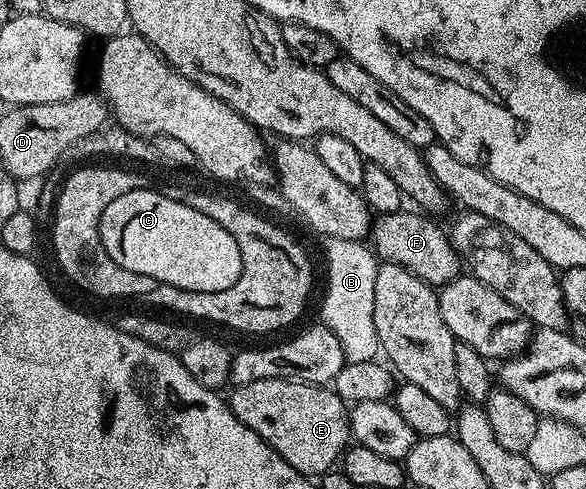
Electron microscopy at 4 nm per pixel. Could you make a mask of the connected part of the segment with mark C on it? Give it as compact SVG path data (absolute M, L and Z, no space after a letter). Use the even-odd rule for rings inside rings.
M138 185L132 193L116 197L102 211L98 228L100 241L116 265L124 265L124 269L132 269L155 284L167 283L184 290L226 290L236 285L242 272L240 249L232 233L200 209L184 205L161 190L145 191Z

